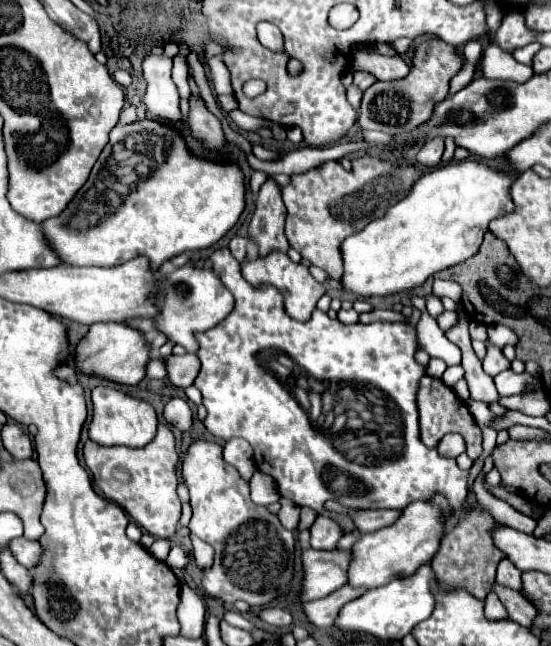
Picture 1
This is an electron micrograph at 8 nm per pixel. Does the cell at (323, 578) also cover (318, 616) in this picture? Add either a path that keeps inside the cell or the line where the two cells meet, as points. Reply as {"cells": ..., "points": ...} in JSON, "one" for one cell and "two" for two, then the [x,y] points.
{"cells":"two","points":[[302,604],[327,597],[327,595],[333,594],[337,589],[347,584]]}

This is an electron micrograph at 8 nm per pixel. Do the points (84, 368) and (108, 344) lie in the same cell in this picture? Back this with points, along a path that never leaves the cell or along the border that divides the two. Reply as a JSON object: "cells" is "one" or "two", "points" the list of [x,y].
{"cells":"one","points":[[102,356]]}

